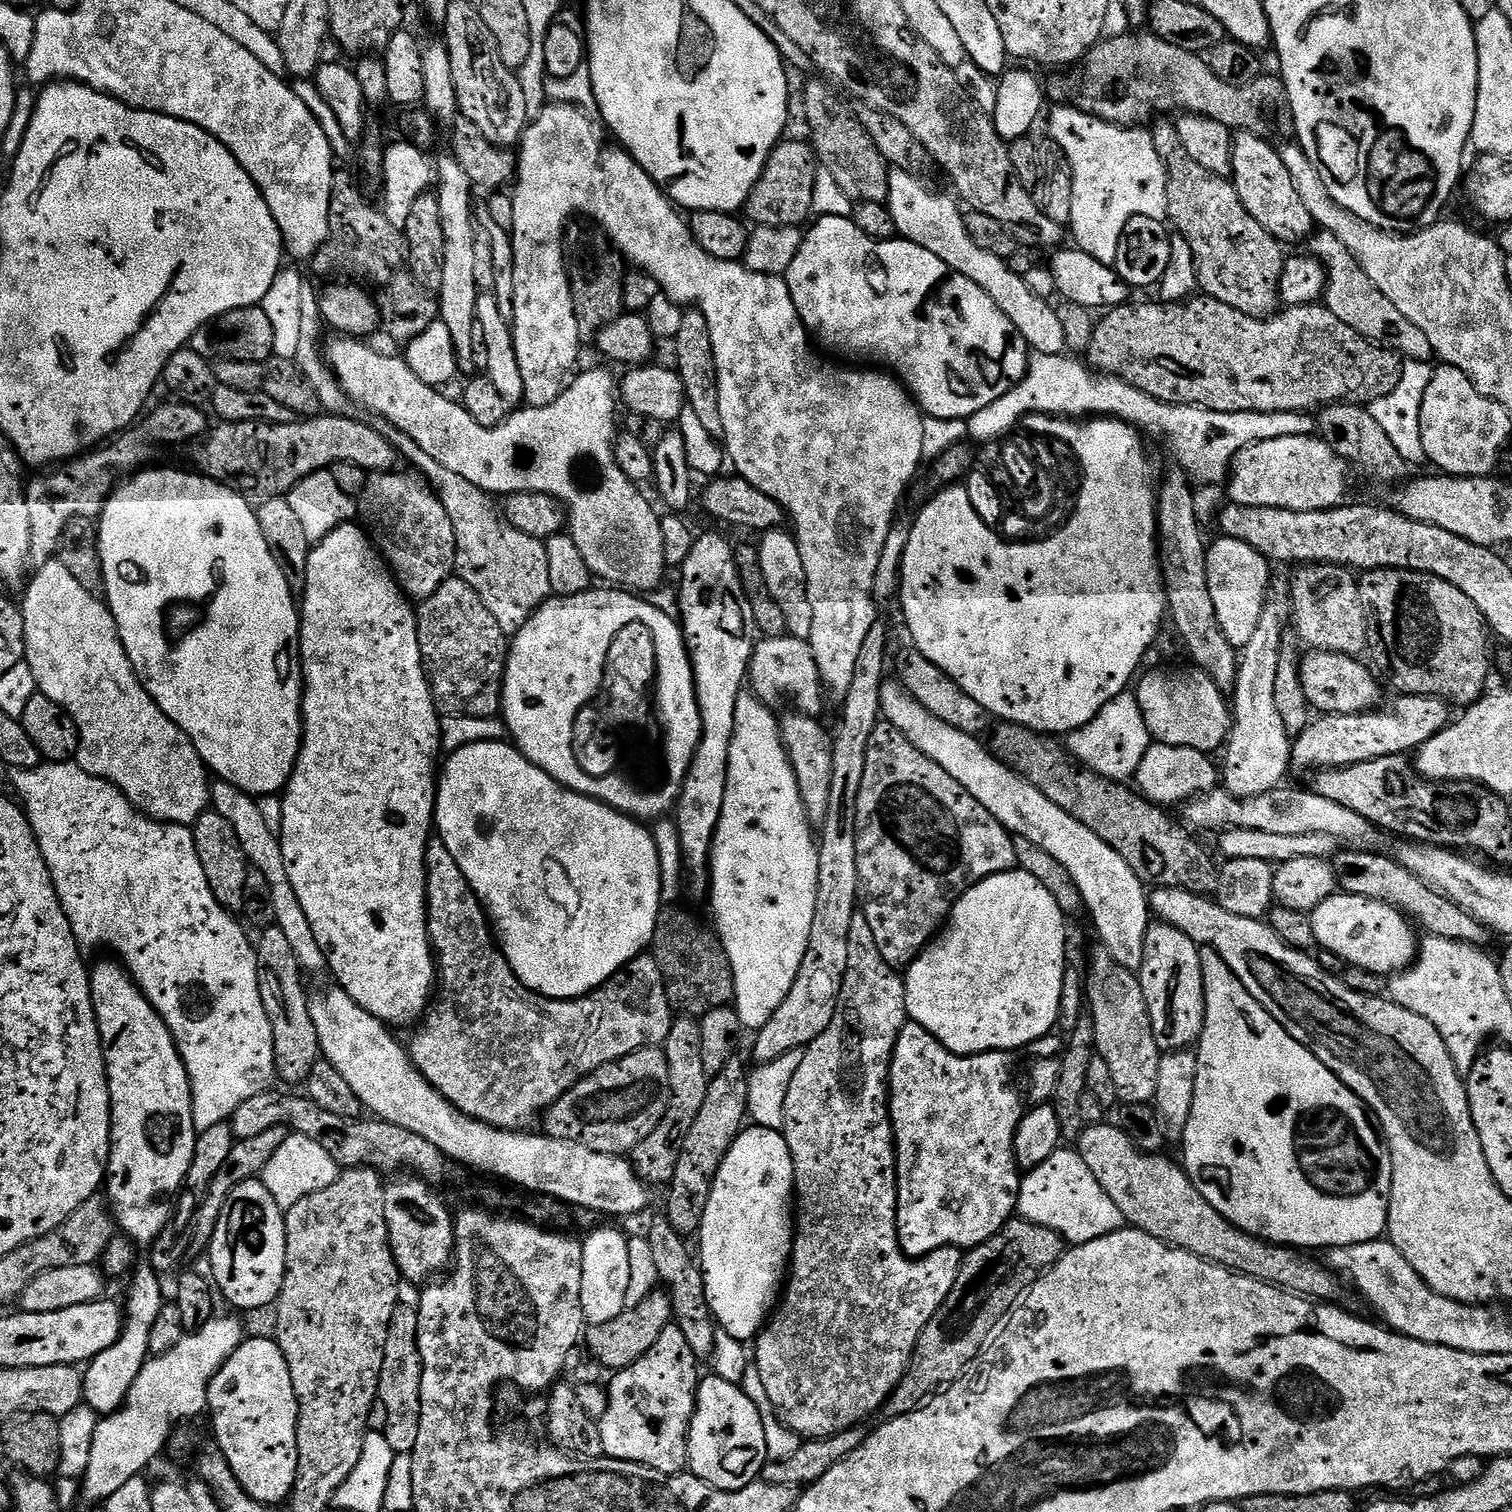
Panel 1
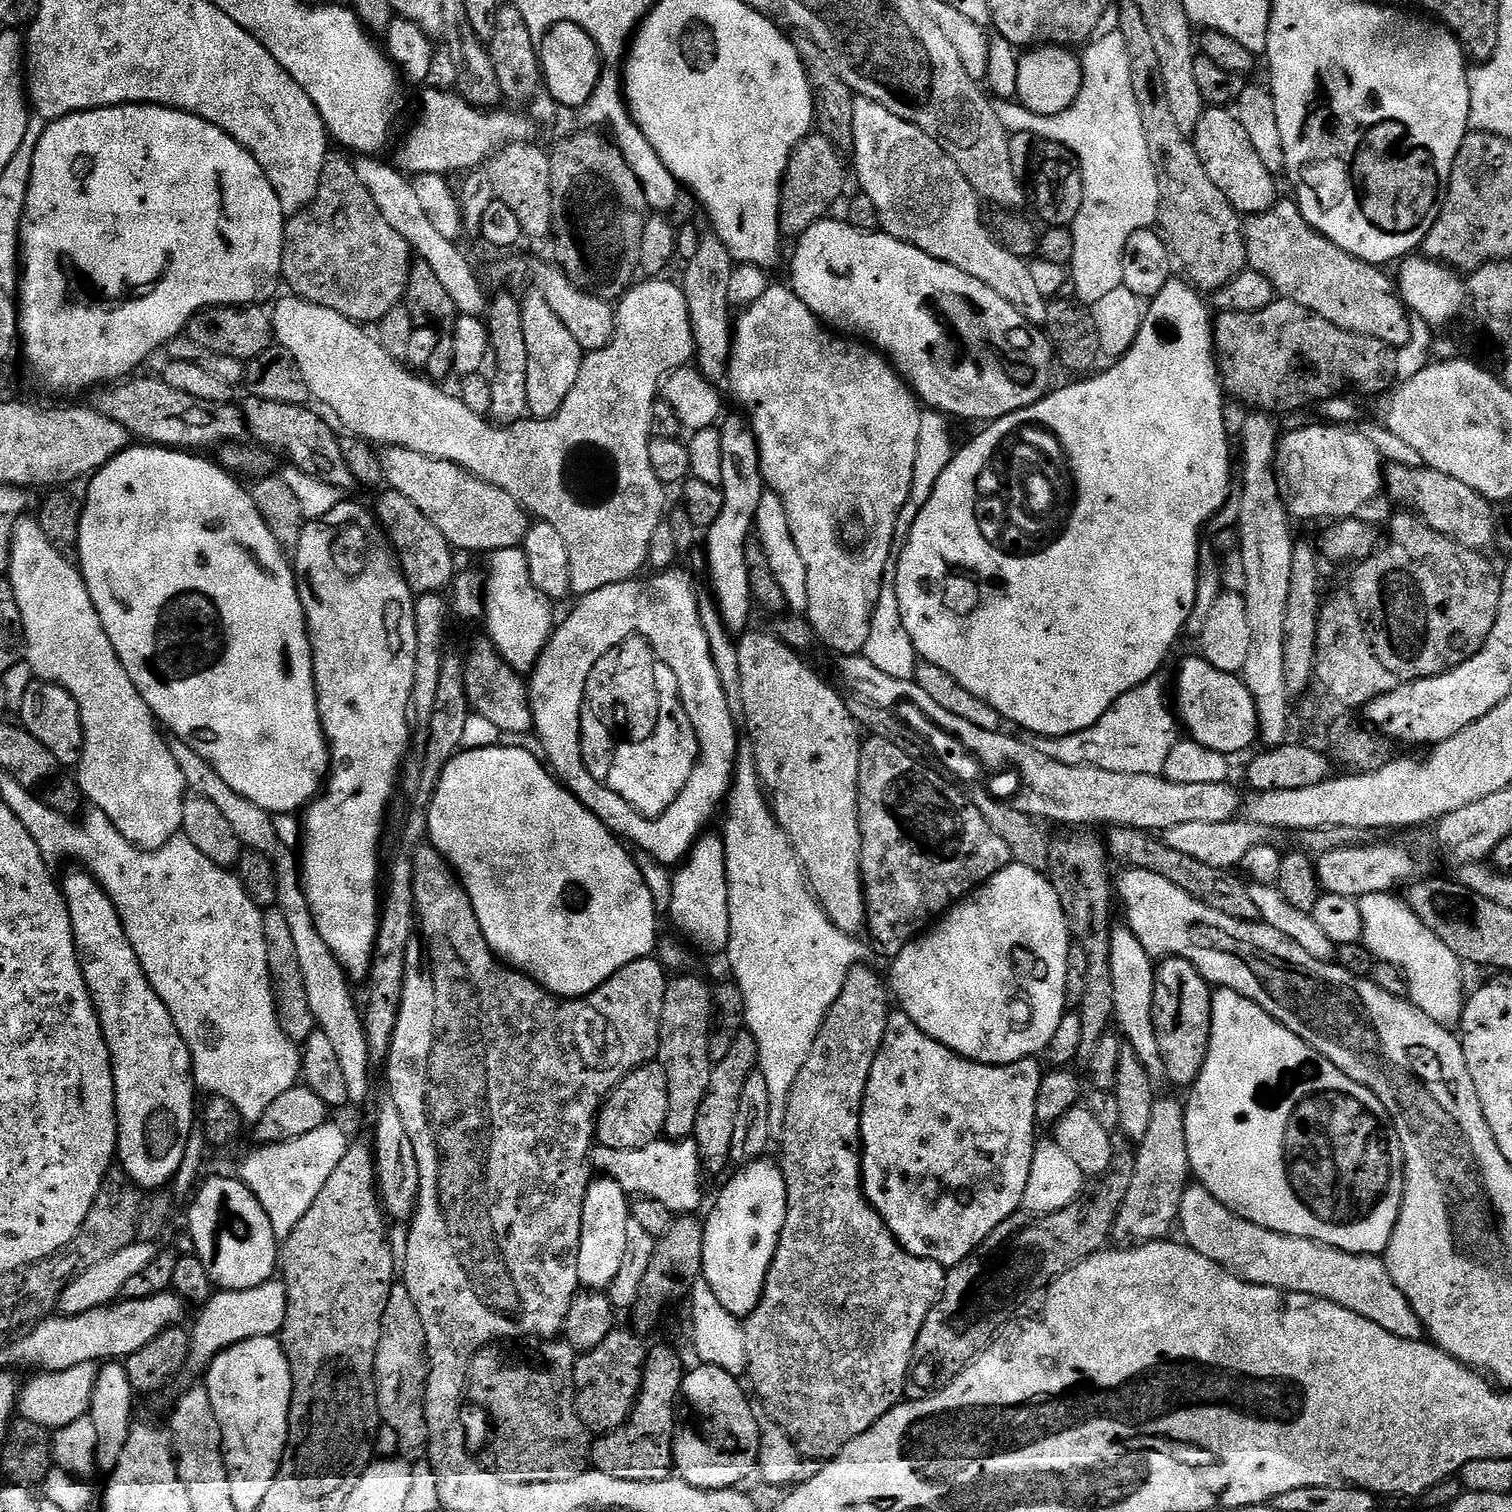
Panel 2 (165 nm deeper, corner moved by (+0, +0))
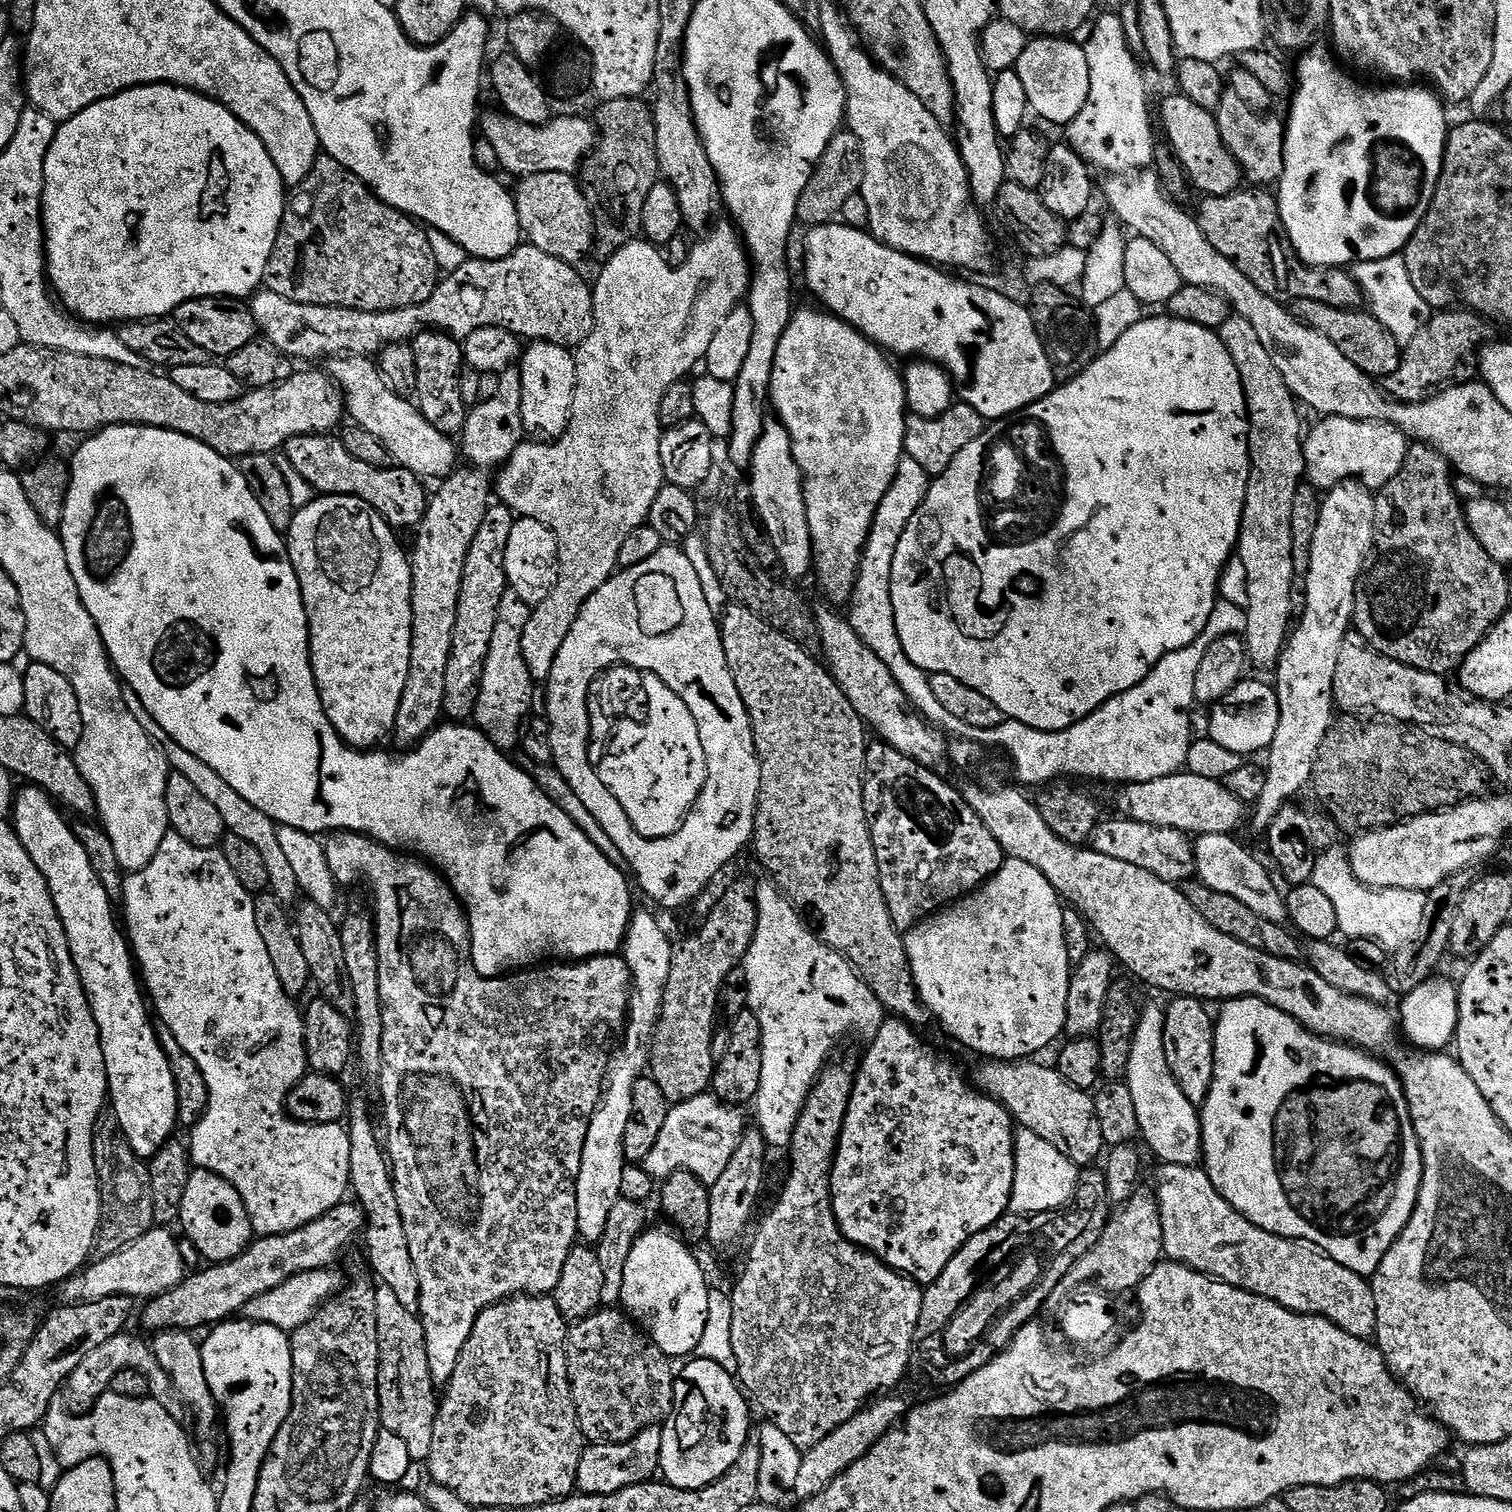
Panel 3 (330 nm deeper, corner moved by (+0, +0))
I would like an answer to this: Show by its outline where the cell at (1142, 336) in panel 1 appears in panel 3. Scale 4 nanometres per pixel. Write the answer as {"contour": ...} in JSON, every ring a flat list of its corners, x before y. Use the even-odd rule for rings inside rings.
{"contour":[[1313,300,1295,301,1294,312,1308,327,1330,338,1330,342,1341,345,1346,358,1350,358,1350,362,1354,362,1354,366,1358,366,1358,370,1367,376,1386,378,1400,368,1401,341,1396,340,1394,334,1390,334,1390,330,1386,330,1386,326,1382,326,1382,322,1378,322,1375,316,1368,314,1364,317,1363,311,1335,308,1326,306,1326,302]]}

